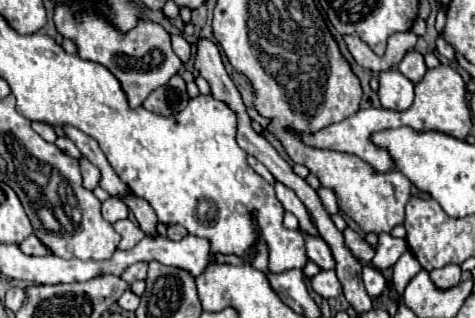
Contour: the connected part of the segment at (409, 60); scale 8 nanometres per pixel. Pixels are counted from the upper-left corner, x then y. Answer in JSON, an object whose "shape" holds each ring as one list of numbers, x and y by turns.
{"shape":[[408,50,406,56,404,56,404,60,400,62,398,70,400,70,410,82,418,84,420,78,426,74,428,68,426,68,426,64,424,64,424,56,422,56,420,52,416,52,416,50]]}

